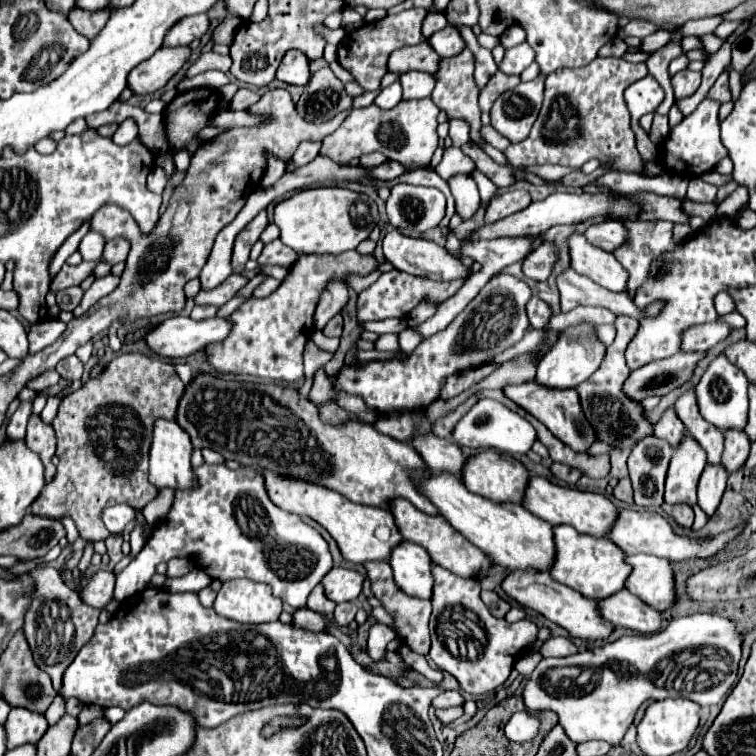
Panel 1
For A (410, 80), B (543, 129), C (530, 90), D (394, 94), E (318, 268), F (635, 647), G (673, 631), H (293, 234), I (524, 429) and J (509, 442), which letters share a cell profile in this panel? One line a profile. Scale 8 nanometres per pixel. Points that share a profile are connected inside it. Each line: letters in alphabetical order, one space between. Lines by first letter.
A
B
C
D
E
F G
H
I J

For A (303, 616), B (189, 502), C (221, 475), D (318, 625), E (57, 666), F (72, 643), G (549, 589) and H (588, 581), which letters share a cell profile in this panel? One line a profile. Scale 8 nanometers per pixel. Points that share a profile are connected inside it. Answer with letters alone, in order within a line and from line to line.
A D
B C
E F
G
H

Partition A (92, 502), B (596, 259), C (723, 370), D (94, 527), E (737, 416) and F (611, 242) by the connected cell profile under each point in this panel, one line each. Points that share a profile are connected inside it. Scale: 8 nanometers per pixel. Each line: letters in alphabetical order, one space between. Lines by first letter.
A D
B
C E
F

